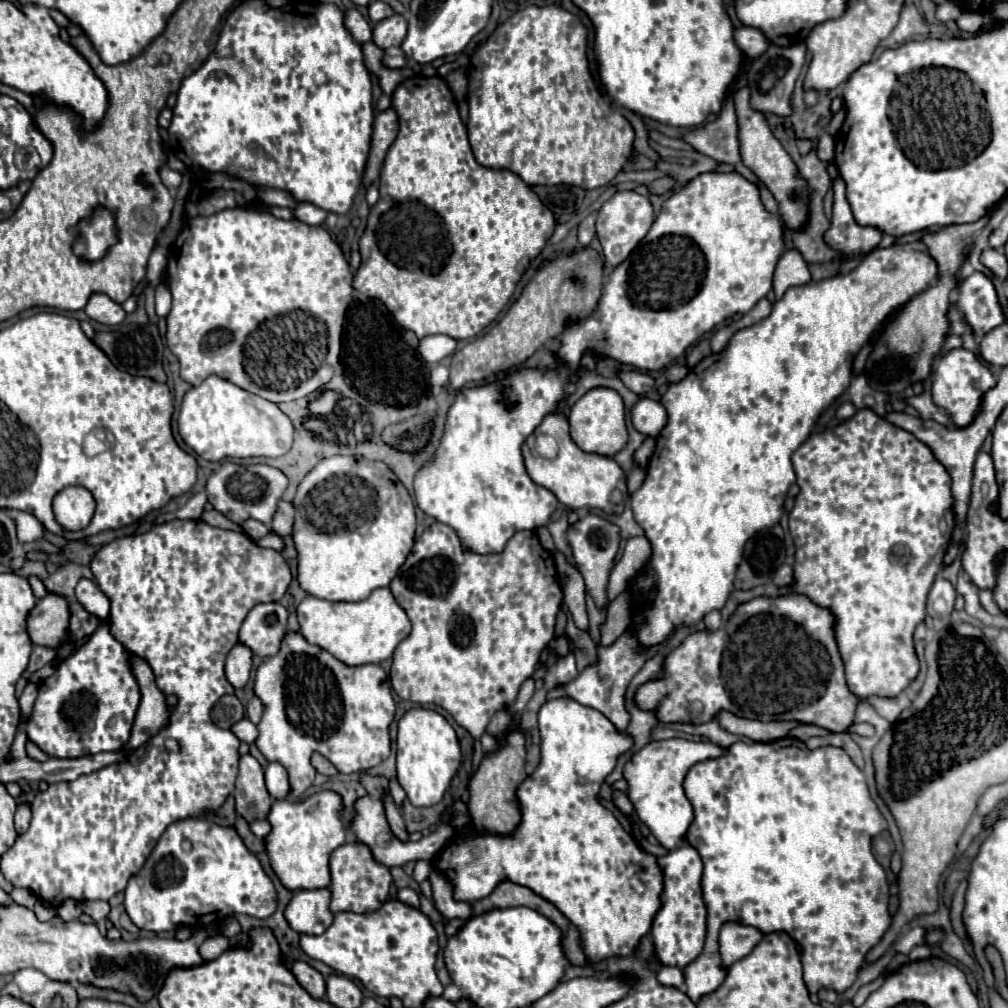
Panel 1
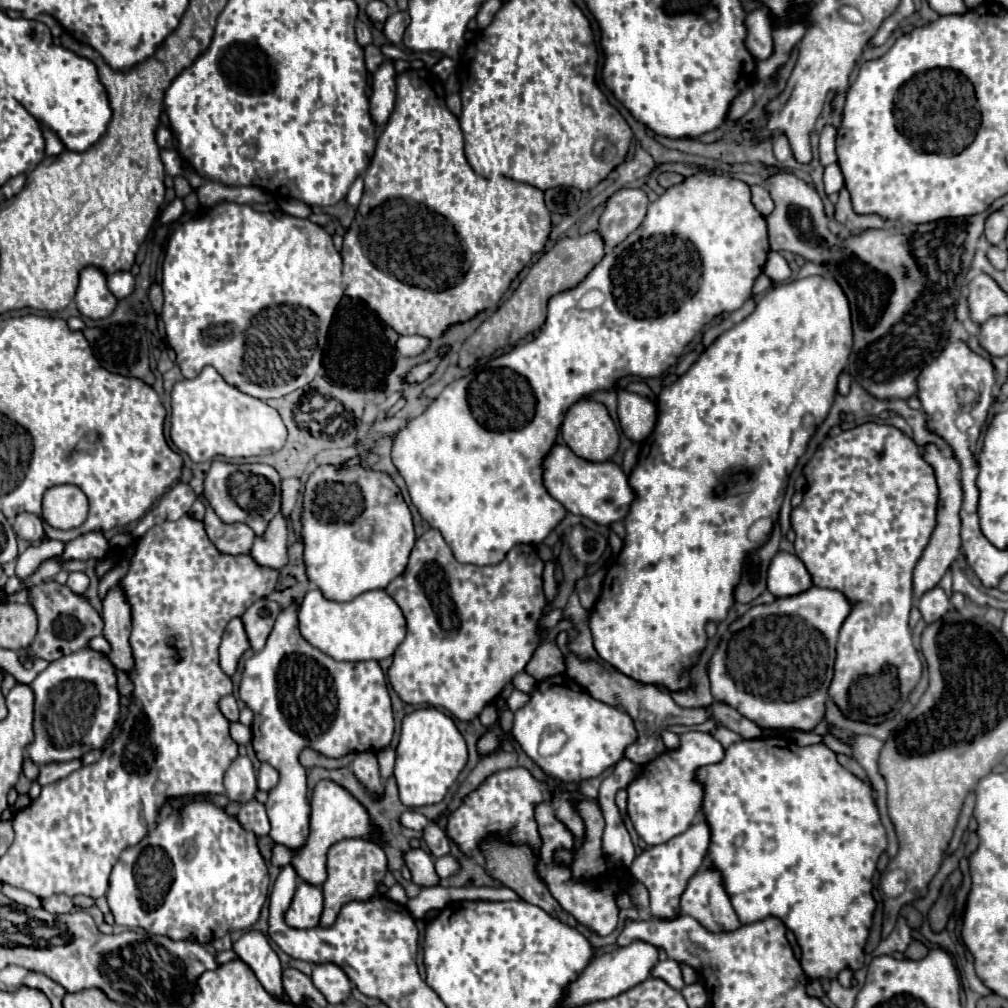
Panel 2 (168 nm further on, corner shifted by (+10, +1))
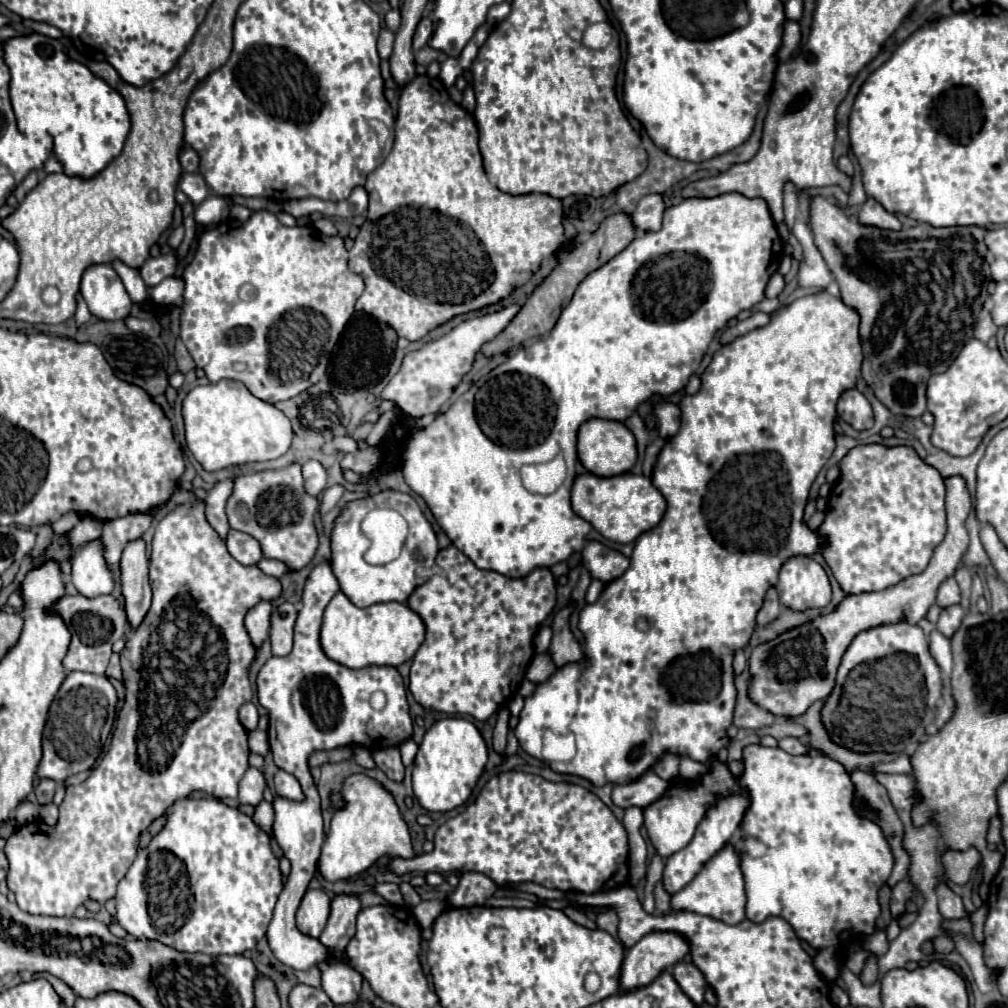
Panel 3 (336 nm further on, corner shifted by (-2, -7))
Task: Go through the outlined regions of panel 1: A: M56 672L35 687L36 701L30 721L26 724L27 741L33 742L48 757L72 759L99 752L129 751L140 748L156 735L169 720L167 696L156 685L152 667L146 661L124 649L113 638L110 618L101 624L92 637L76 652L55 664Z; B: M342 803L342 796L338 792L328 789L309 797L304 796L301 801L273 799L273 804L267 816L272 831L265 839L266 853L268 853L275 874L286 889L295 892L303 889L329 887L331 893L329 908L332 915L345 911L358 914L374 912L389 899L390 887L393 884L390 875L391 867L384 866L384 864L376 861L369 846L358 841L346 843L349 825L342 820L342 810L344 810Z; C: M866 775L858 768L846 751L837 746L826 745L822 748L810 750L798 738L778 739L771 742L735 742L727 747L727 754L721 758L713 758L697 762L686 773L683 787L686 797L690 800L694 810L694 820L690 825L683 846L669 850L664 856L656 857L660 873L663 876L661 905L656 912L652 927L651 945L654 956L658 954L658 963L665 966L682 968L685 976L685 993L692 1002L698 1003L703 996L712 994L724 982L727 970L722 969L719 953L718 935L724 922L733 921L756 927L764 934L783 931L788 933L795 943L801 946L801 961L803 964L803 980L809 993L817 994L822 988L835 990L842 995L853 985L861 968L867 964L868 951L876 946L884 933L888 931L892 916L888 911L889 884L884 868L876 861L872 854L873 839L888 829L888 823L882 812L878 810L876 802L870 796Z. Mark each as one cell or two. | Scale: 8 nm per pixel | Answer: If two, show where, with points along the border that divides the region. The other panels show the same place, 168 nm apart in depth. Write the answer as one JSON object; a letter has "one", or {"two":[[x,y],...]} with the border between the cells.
{"A":{"two":[[129,653],[128,661],[137,683],[140,701],[129,737],[119,750]]},"B":{"two":[[345,843],[336,847],[329,855],[329,886]]},"C":{"two":[[687,843],[701,857],[700,882],[706,908],[706,930],[702,950],[683,969]]}}

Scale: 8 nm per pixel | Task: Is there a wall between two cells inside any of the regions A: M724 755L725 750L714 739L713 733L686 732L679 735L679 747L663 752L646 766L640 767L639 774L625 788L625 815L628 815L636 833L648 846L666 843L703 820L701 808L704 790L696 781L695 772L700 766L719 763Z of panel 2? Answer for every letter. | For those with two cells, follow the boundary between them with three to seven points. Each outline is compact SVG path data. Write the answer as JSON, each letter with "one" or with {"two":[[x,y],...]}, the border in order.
{"A":"one"}

